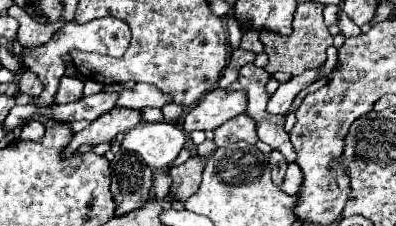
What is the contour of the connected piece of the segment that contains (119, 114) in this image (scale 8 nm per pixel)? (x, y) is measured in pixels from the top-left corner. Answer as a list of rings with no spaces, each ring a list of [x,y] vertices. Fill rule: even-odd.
[[[114,107],[112,111],[100,115],[94,119],[86,129],[80,133],[74,133],[72,141],[62,149],[62,157],[70,157],[80,145],[98,145],[98,143],[110,143],[118,133],[126,133],[126,129],[132,129],[142,121],[138,109],[122,109]]]

